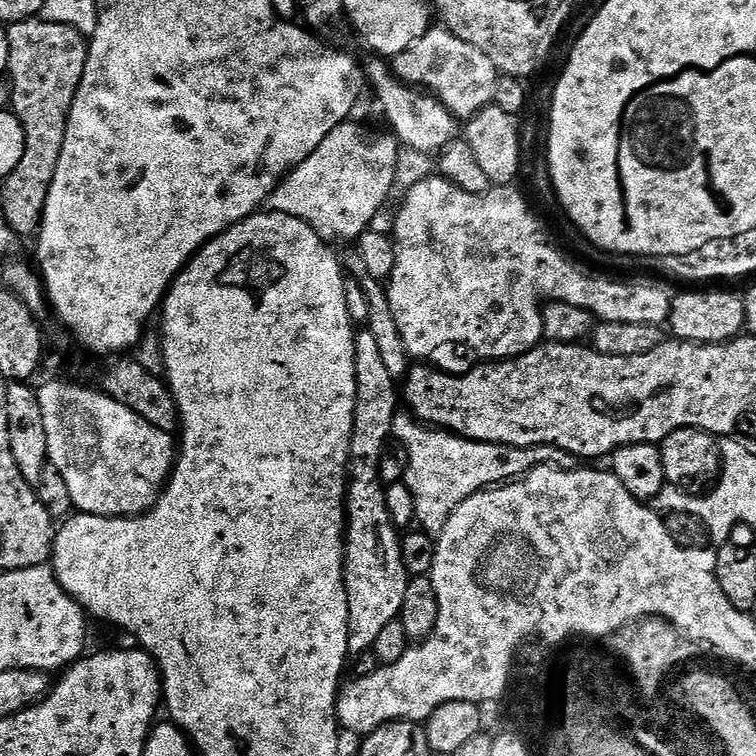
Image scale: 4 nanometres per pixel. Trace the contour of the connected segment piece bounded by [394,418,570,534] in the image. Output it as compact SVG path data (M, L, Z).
M397 419L394 424L394 436L404 443L408 451L408 461L404 464L404 484L412 495L412 508L420 519L419 527L428 534L438 534L444 529L448 515L466 498L475 492L483 492L489 486L503 484L500 476L505 476L508 482L516 478L512 472L520 477L520 468L530 471L532 460L539 464L564 466L569 463L568 453L558 448L549 448L547 444L540 444L536 448L512 448L509 444L482 444L479 440L468 440L451 432L437 430L425 426L415 419Z

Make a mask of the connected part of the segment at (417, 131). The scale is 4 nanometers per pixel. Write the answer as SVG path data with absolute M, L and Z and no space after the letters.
M372 58L365 68L363 65L362 72L368 75L369 82L376 87L376 100L380 103L389 126L392 127L389 128L391 135L395 136L405 149L413 148L416 152L438 151L439 153L447 149L451 140L457 139L457 117L453 116L434 96L397 80L387 59Z

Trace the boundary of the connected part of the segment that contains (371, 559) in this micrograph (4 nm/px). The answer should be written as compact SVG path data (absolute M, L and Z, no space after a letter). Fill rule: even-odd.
M368 480L347 481L348 493L342 496L345 518L344 538L344 599L348 601L349 653L367 653L383 628L397 619L402 598L410 579L400 559L400 540L392 529L388 508L380 501L380 487Z

